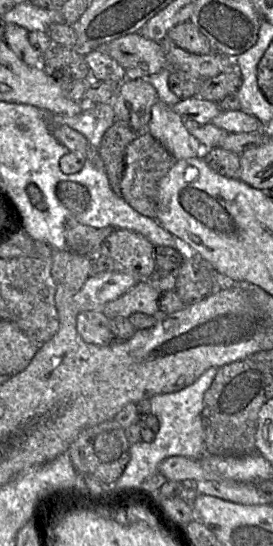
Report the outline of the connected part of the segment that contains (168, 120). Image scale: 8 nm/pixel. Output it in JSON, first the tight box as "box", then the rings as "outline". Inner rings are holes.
{"box":[148,100,204,161],"outline":[[[160,100],[152,106],[148,129],[177,161],[194,158],[204,152],[200,141],[186,129],[184,118]]]}

